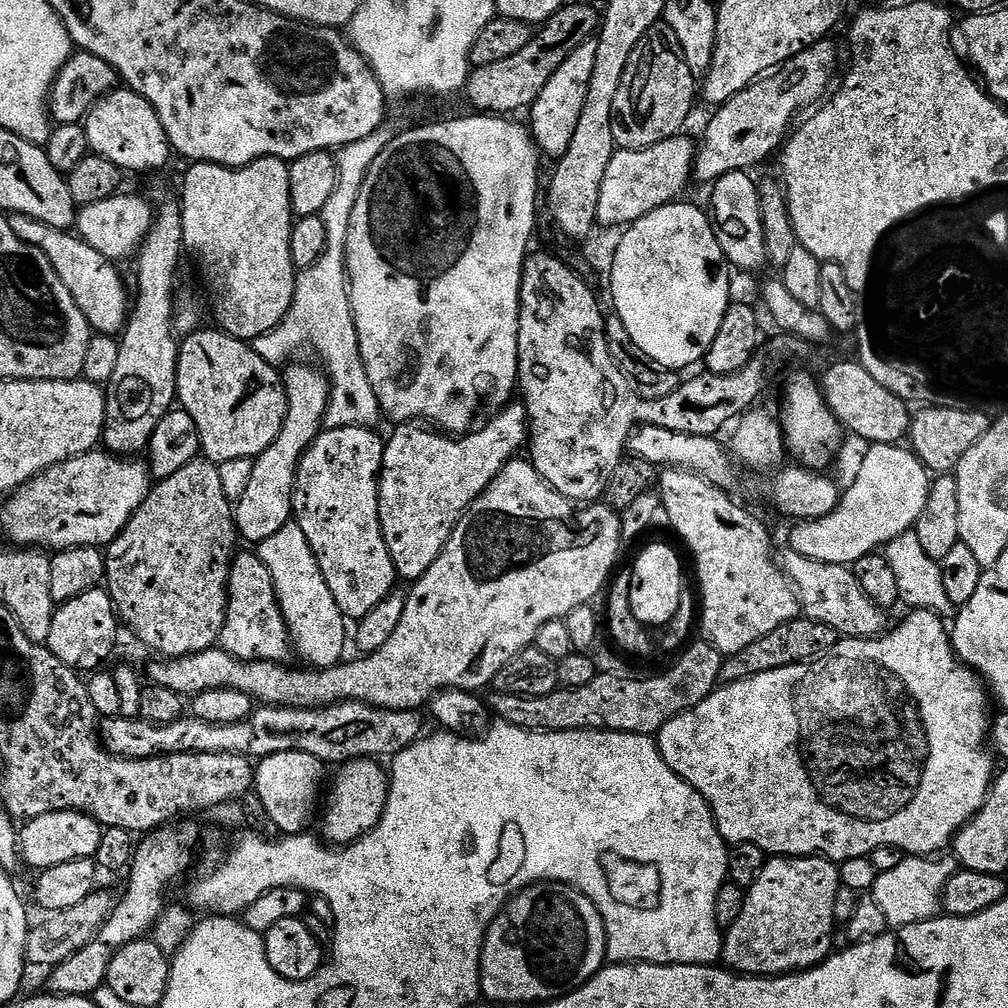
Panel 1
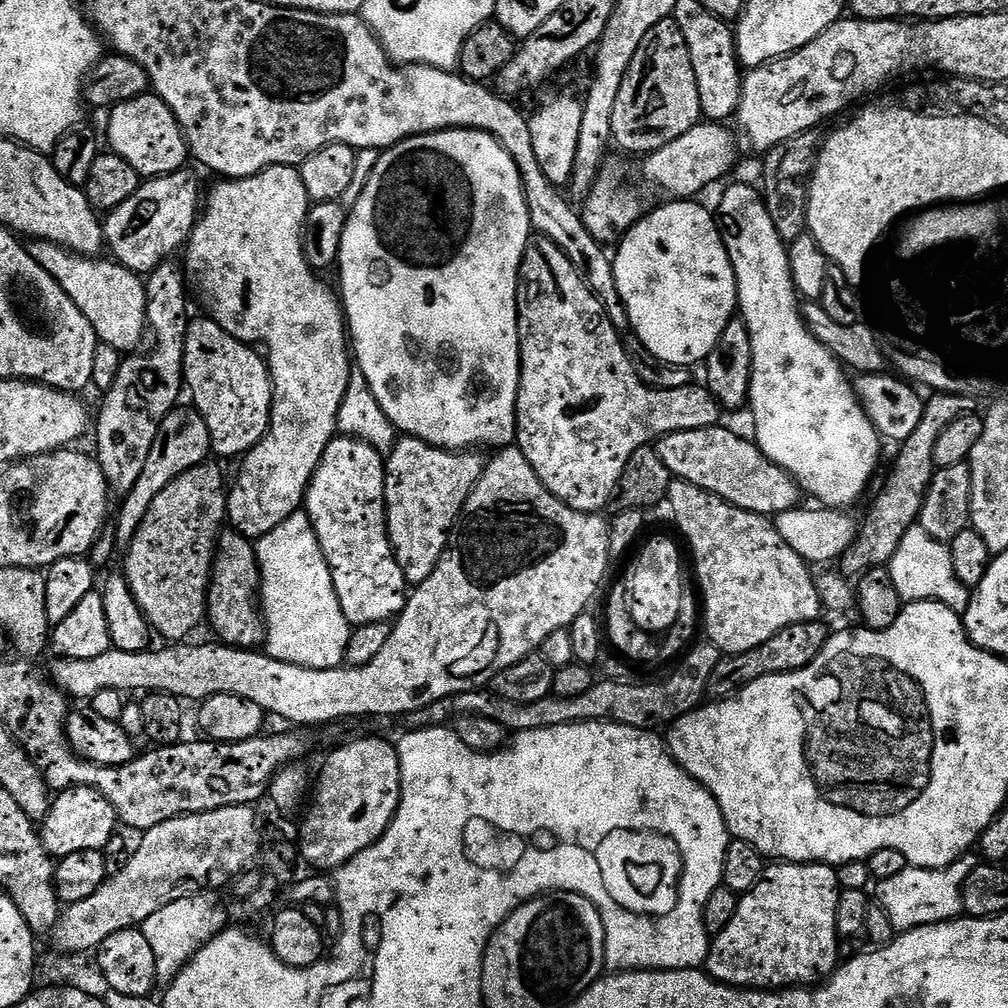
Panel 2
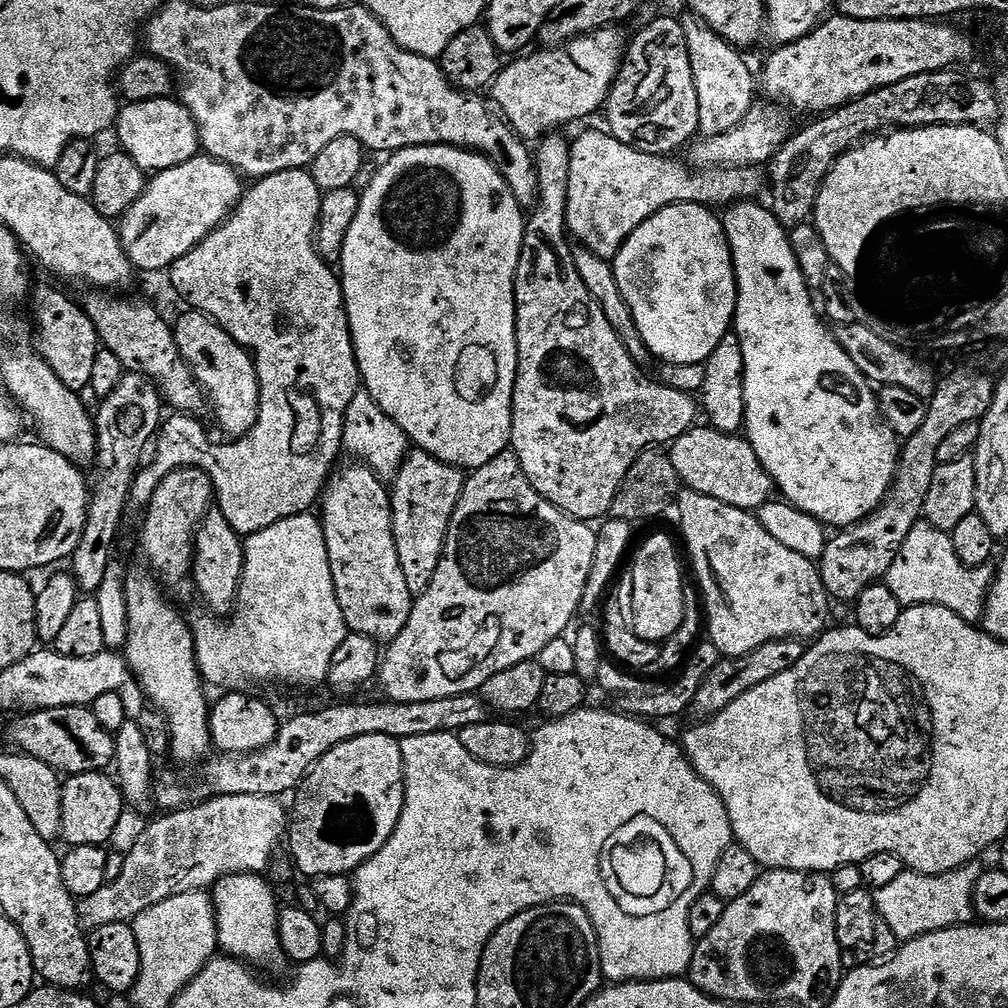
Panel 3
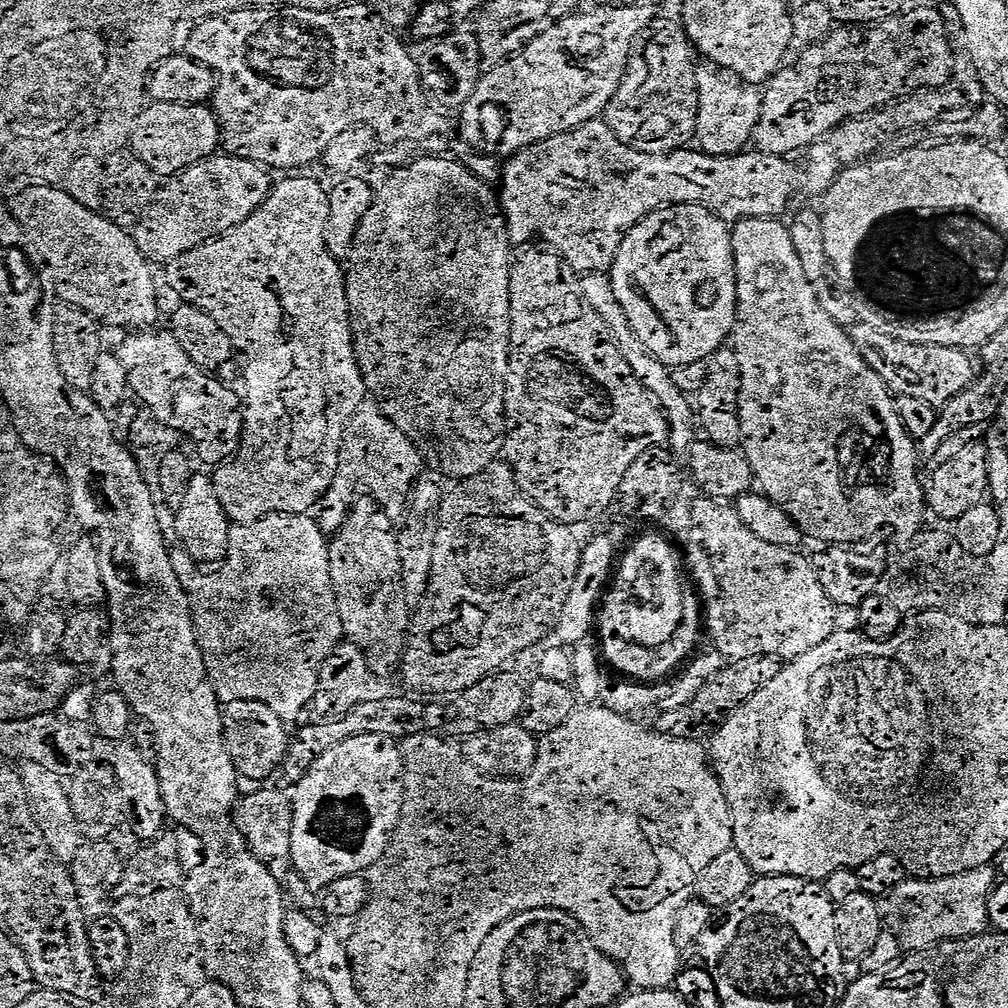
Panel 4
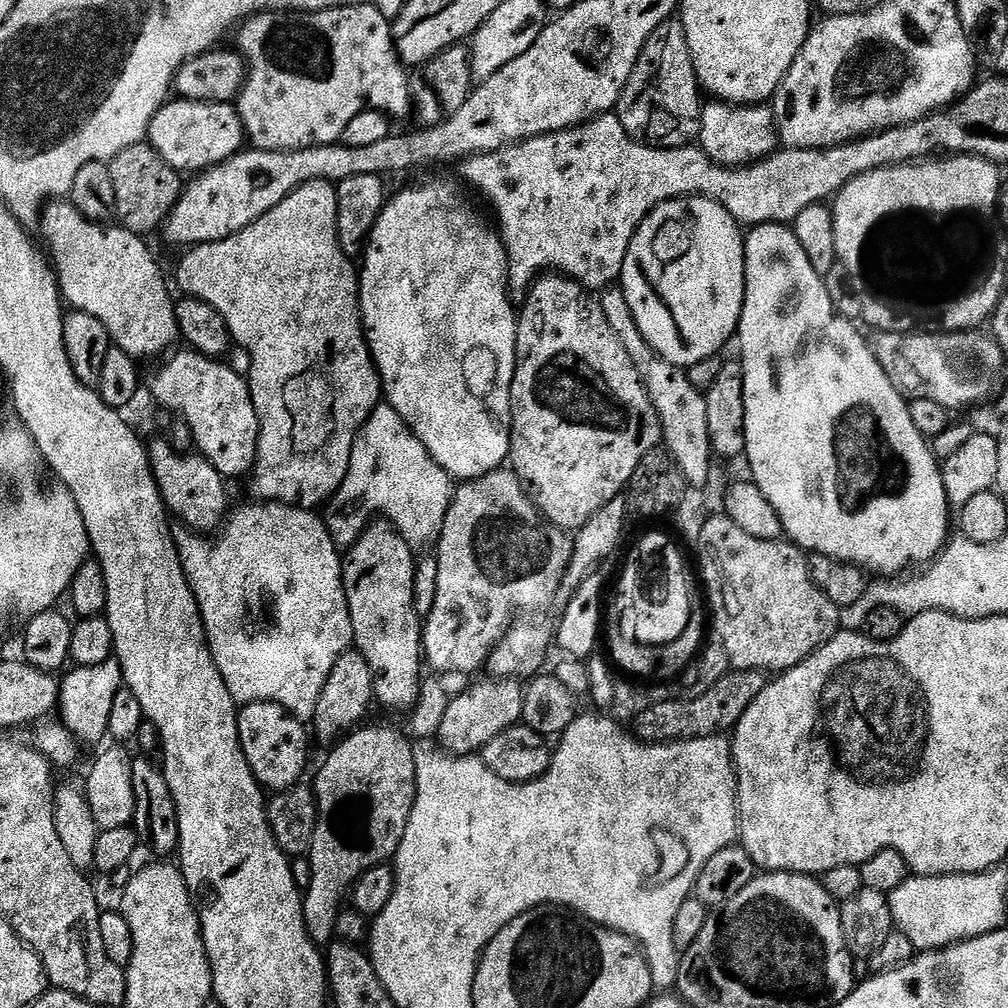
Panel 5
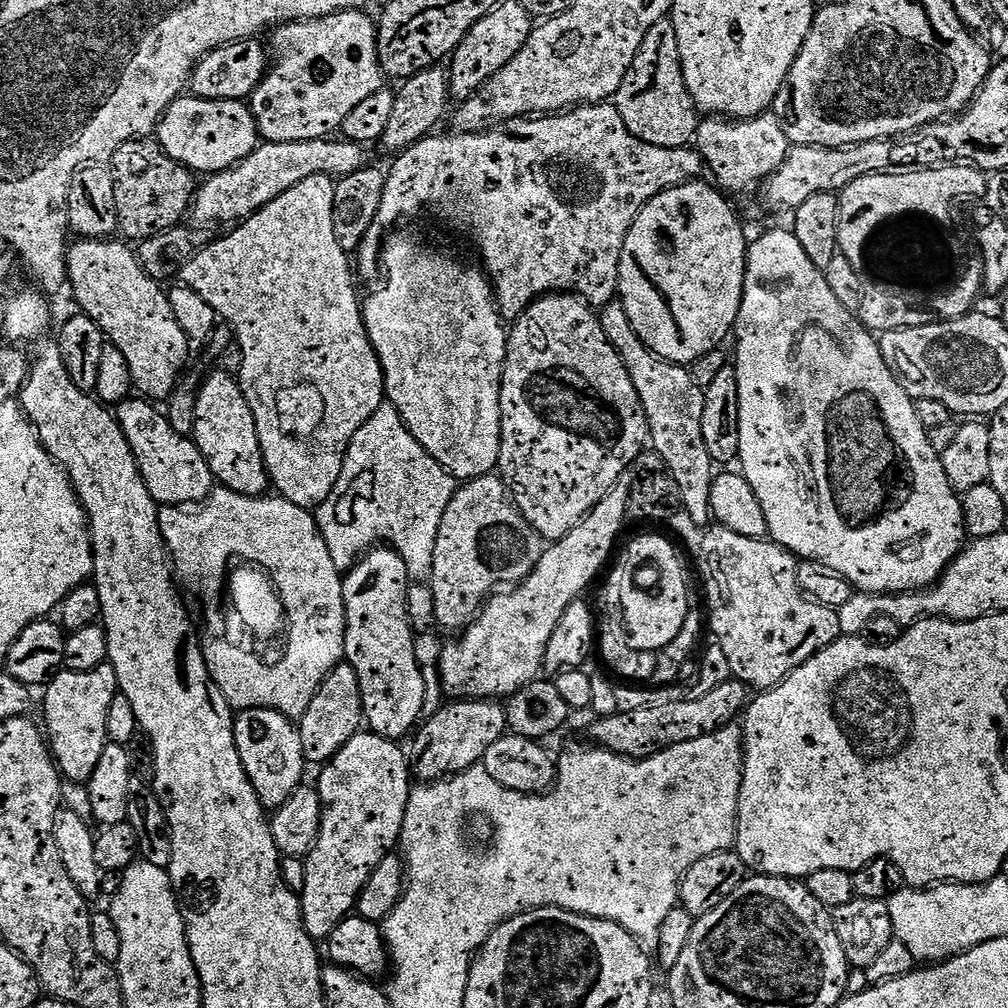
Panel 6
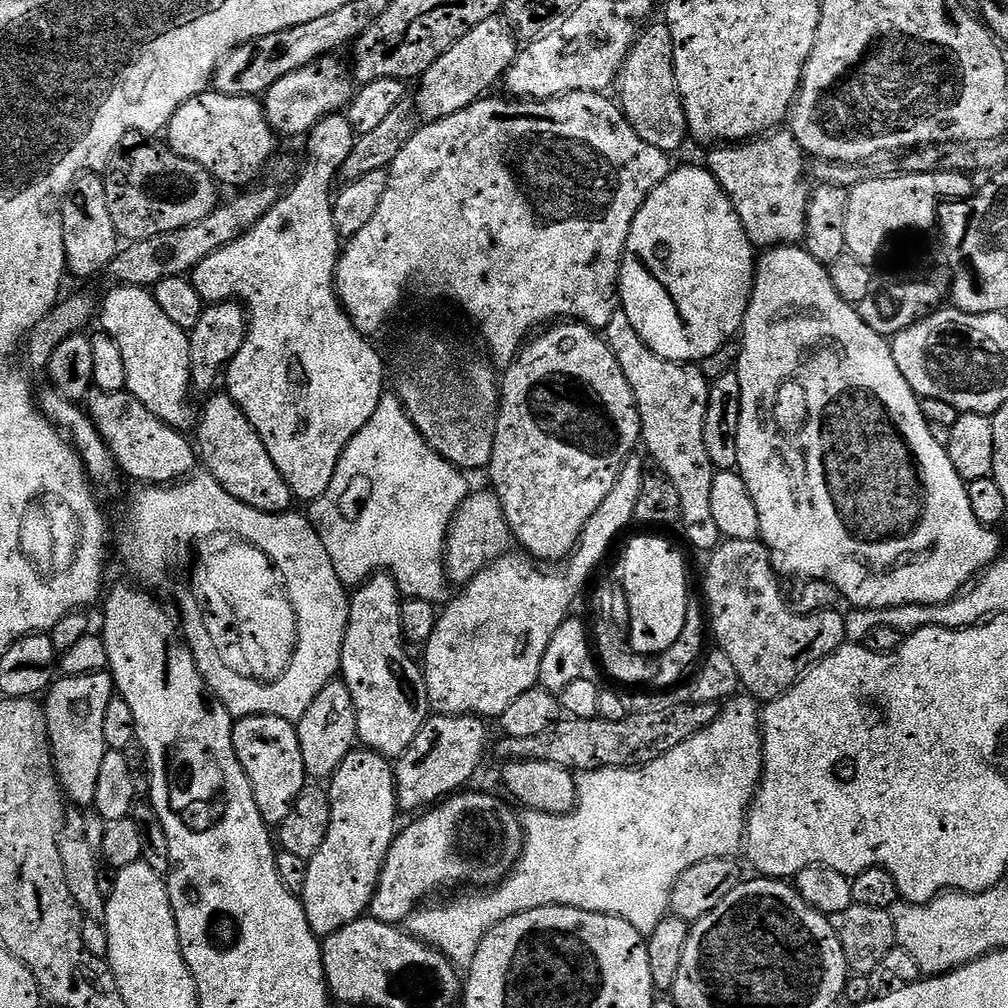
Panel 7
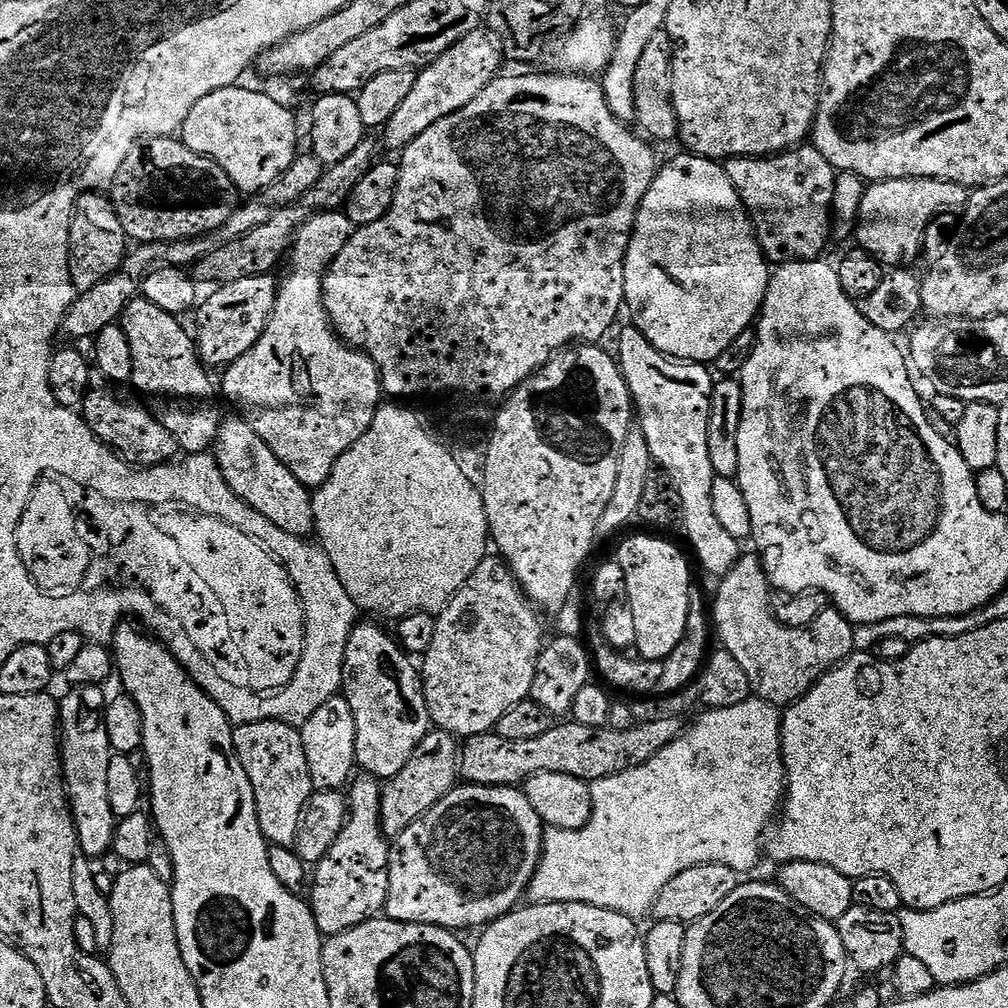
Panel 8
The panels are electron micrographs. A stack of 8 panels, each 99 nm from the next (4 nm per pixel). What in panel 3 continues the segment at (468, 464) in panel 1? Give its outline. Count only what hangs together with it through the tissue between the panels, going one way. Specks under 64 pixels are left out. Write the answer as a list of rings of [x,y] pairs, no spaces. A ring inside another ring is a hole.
[[[412,450],[391,481],[392,533],[398,550],[398,562],[413,598],[427,590],[434,578],[434,570],[438,570],[450,518],[460,501],[465,479],[461,469],[425,452]]]

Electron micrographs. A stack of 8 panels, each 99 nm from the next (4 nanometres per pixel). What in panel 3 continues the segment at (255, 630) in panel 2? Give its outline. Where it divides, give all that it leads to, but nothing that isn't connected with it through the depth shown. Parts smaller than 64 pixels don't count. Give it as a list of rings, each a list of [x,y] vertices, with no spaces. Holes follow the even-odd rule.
[[[209,510],[200,521],[194,541],[191,583],[196,583],[200,596],[209,613],[224,618],[233,611],[236,603],[236,591],[240,588],[240,579],[244,569],[244,540],[226,522],[218,510]]]

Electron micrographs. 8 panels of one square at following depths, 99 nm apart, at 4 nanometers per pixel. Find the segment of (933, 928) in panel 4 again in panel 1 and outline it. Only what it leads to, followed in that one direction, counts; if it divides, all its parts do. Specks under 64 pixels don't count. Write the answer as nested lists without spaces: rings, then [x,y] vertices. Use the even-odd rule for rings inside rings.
[[[952,854],[908,856],[901,864],[894,866],[894,870],[879,873],[870,894],[874,902],[878,902],[882,914],[886,914],[889,929],[914,926],[941,915],[944,887],[957,870],[958,861]]]

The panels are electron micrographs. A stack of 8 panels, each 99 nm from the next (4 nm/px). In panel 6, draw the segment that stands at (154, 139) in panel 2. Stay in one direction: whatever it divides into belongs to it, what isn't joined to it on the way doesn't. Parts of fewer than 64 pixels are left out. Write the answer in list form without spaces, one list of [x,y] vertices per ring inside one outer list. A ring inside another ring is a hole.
[[[191,94],[181,95],[164,111],[154,136],[167,156],[185,164],[193,174],[224,172],[243,162],[258,146],[256,119],[245,101],[199,100]]]

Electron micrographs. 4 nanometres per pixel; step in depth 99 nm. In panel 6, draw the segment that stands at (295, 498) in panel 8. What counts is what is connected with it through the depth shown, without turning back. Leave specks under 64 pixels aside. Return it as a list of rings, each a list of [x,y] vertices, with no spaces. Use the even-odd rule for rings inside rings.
[[[216,372],[209,380],[205,379],[201,383],[196,399],[194,439],[198,450],[202,450],[202,458],[206,458],[213,477],[223,487],[243,496],[264,496],[269,491],[270,481],[262,446],[258,442],[254,414],[235,375],[227,376],[224,372]]]

